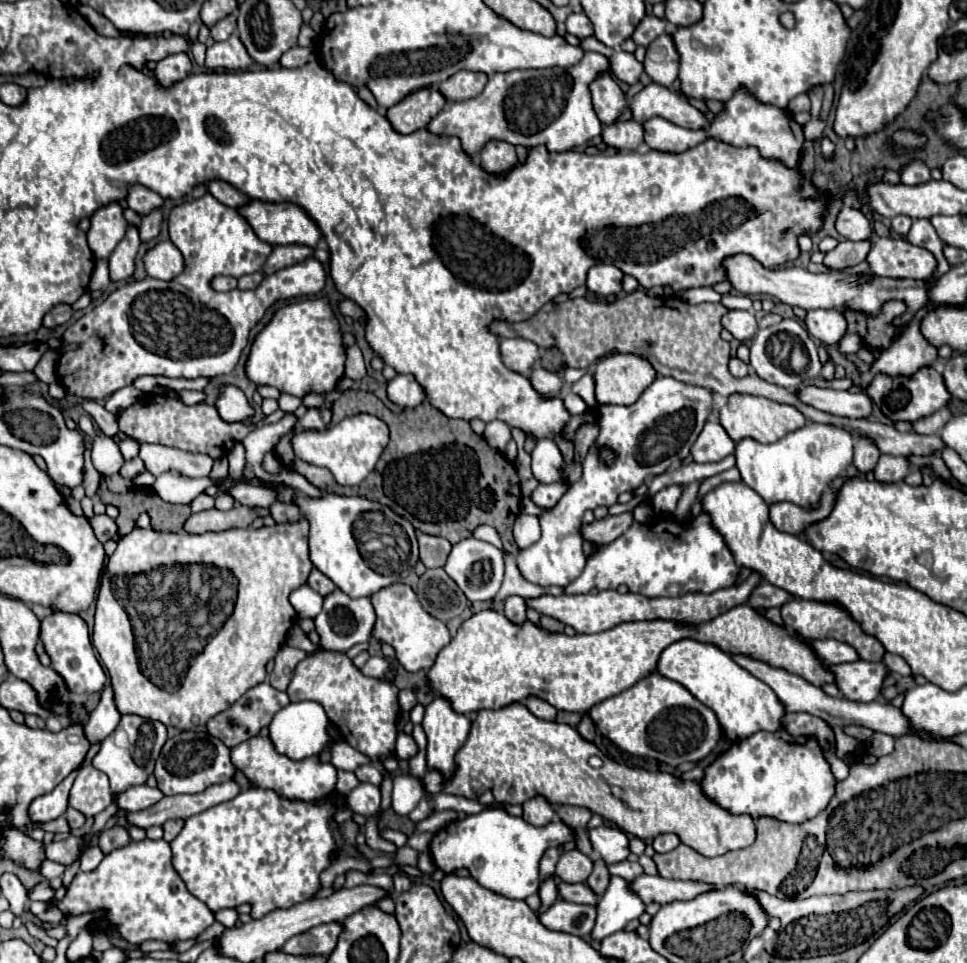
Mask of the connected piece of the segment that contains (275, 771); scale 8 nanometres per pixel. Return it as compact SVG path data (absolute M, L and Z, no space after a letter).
M254 736L254 738L242 742L240 746L234 746L232 762L236 762L236 768L240 772L244 772L258 788L276 790L284 798L312 800L312 798L324 798L328 794L334 794L336 768L330 762L322 764L318 758L304 758L304 762L292 762L290 758L276 754L270 738Z

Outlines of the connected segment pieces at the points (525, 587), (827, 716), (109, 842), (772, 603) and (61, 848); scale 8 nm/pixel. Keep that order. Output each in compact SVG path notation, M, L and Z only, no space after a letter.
M506 554L506 578L504 578L504 582L502 582L500 592L496 594L496 600L504 600L504 598L508 598L508 596L512 596L512 594L522 596L522 598L540 598L540 596L548 594L548 590L542 588L542 586L536 586L536 584L528 582L528 580L520 574L514 556Z
M732 654L732 660L738 666L742 666L744 670L748 670L752 676L762 680L764 684L768 684L774 690L774 694L784 704L788 704L788 712L808 712L808 714L816 714L818 718L824 718L830 726L856 724L856 726L866 726L866 728L870 728L874 732L884 732L884 734L890 734L890 736L904 736L904 734L912 732L912 730L908 730L908 722L904 722L904 714L900 714L900 708L894 708L894 706L878 702L878 700L862 704L862 702L850 702L850 700L846 700L842 696L832 698L820 686L810 684L802 676L792 674L792 672L788 672L784 668L774 668L774 666L766 664L764 660L752 658L748 654Z
M114 826L114 828L110 828L110 830L104 830L104 832L100 834L98 842L100 842L102 852L104 852L104 854L108 854L108 852L110 852L110 850L114 850L114 848L126 846L126 844L128 844L128 834L126 834L126 830L122 830L122 828Z
M762 582L760 590L756 590L756 594L752 594L752 602L756 602L756 606L764 606L764 608L782 608L786 602L794 600L794 596L770 582Z
M68 836L68 838L60 840L60 842L48 844L44 848L44 854L46 854L48 860L54 860L54 862L60 862L60 864L68 866L78 856L78 844L80 844L78 836Z

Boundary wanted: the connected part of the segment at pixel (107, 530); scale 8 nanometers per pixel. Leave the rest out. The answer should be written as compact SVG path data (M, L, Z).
M102 514L102 516L94 516L92 520L90 520L90 524L92 524L92 528L94 528L94 534L96 534L96 538L104 544L104 542L108 542L110 538L114 538L114 534L116 534L116 522L112 520L112 518L108 518L106 514Z

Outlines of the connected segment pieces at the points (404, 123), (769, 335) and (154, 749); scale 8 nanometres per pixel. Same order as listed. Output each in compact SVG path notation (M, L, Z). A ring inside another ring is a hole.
M422 88L408 94L402 102L386 110L386 118L400 134L410 134L426 128L428 122L444 108L446 100L438 88Z
M784 318L782 322L774 324L774 326L768 326L768 328L762 328L762 330L756 332L756 336L754 336L752 342L750 342L750 366L754 368L754 372L756 372L762 380L766 380L766 382L770 382L770 384L776 384L776 386L782 386L782 388L790 388L790 390L796 388L796 386L800 386L804 380L818 378L818 376L820 376L820 370L822 370L822 362L820 362L820 358L818 358L818 348L816 348L816 344L814 344L814 340L812 340L810 334L806 332L806 328L802 328L802 324L800 324L798 320L794 320L794 318ZM786 338L794 338L796 342L800 342L802 348L804 348L804 354L808 356L808 366L806 366L806 370L804 370L804 376L794 374L788 366L776 364L776 358L780 356Z
M122 716L118 728L106 740L102 740L100 752L92 758L92 766L110 778L110 788L116 794L120 790L126 790L128 786L146 782L146 778L154 770L154 762L164 742L166 742L166 726L162 722L144 720L136 716Z

